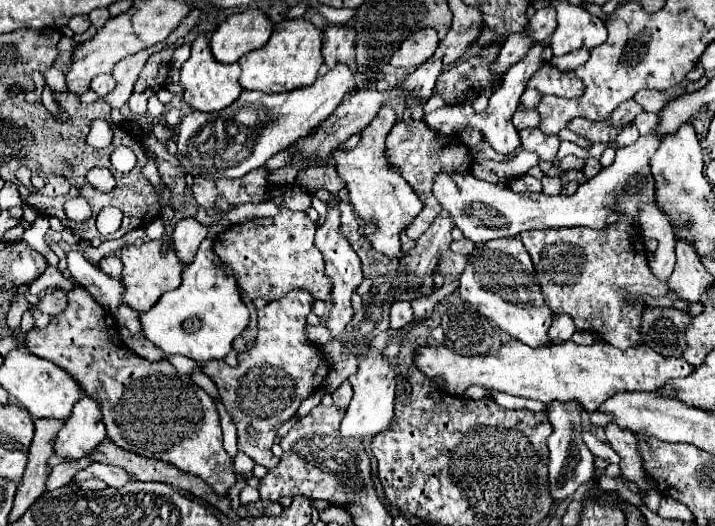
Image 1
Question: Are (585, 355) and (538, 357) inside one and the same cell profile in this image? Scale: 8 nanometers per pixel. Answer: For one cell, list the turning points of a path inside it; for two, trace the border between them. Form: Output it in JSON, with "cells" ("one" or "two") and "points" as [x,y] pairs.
{"cells":"one","points":[[561,361]]}

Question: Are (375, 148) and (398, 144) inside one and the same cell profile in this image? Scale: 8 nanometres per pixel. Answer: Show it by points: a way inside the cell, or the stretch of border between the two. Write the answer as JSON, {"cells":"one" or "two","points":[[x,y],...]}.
{"cells":"two","points":[[397,120],[386,138],[387,157],[418,195]]}

